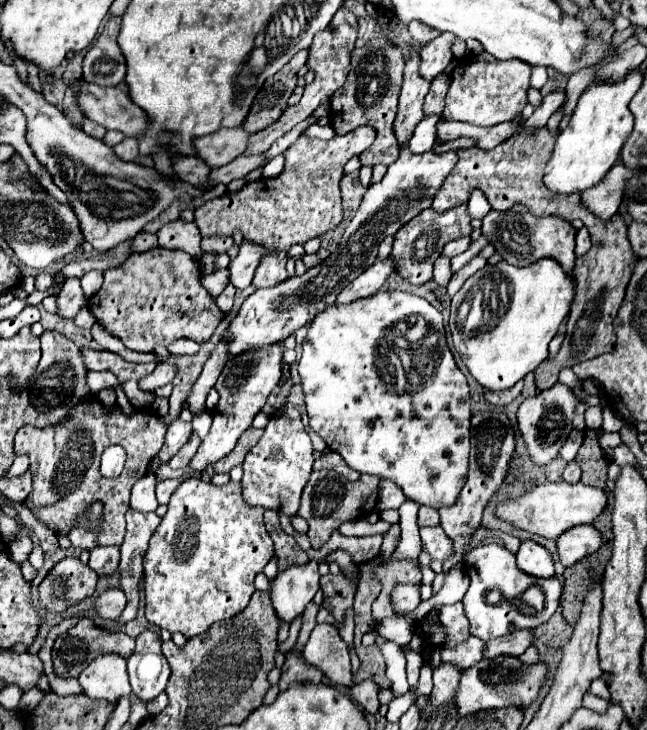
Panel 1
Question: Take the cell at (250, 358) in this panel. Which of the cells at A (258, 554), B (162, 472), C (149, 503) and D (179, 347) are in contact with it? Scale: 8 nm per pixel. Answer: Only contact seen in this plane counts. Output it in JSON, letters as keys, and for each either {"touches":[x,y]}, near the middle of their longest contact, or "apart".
{"A":{"touches":[177,488]},"B":{"touches":[176,477]},"C":{"touches":[155,494]},"D":"apart"}

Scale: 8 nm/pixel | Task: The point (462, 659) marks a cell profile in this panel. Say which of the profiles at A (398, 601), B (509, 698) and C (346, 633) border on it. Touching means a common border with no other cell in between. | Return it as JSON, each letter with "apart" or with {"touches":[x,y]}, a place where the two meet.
{"A":"apart","B":{"touches":[472,665]},"C":"apart"}

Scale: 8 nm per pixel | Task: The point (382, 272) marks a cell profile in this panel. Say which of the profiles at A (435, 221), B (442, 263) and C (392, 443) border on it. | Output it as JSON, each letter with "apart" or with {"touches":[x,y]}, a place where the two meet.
{"A":{"touches":[393,263]},"B":"apart","C":{"touches":[356,299]}}

